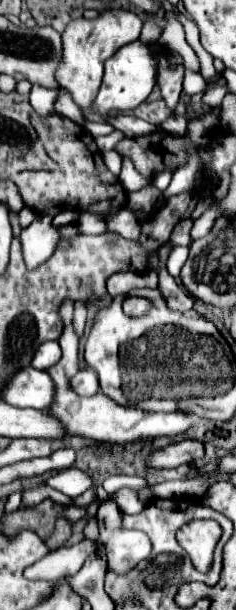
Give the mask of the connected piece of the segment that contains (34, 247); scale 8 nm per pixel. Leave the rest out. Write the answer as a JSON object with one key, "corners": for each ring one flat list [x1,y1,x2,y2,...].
{"corners":[[39,214,33,220,33,224,29,228,25,228,19,236,27,270,39,268,47,260,47,256,51,256,57,248,59,234,55,232,51,220,53,220,53,216]]}

